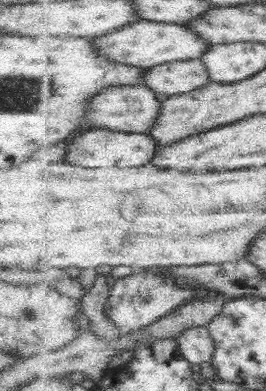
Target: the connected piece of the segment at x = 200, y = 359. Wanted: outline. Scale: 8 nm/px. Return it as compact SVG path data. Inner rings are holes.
M207 326L190 328L176 338L183 356L193 364L210 362L215 352L214 338Z

